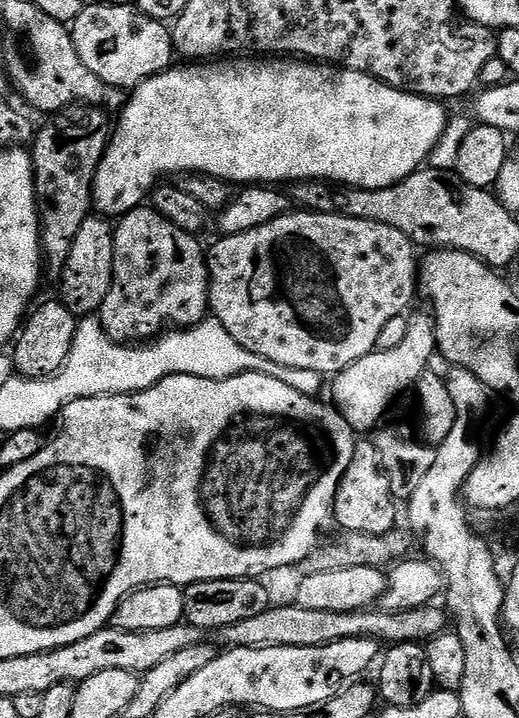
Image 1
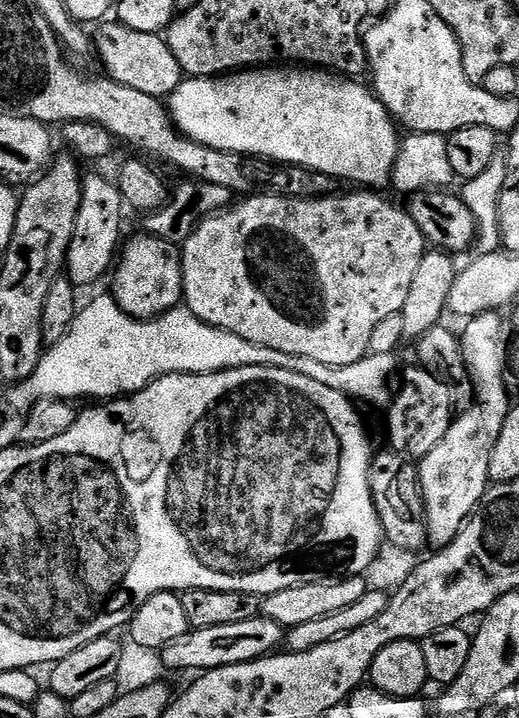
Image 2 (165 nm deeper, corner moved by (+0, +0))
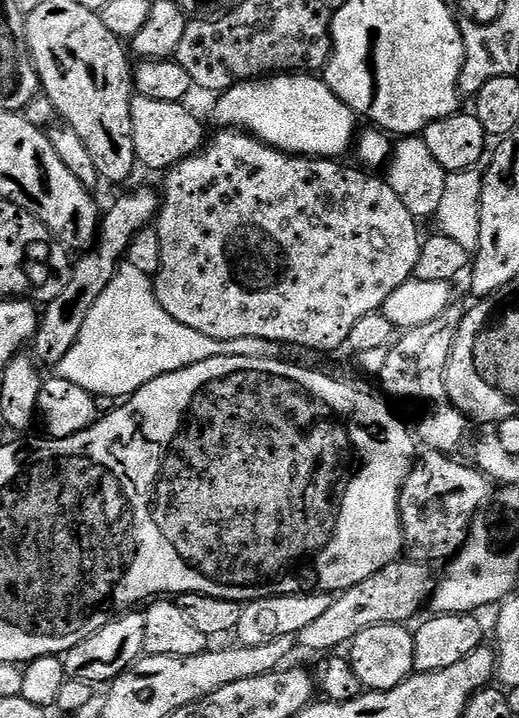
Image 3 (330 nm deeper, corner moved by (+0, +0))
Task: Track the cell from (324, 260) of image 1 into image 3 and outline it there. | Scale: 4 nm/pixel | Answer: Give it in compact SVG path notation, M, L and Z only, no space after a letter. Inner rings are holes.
M220 130L195 156L174 165L163 177L164 192L162 188L160 210L154 221L158 242L162 242L162 266L154 277L156 297L158 302L162 302L162 310L166 310L170 318L178 318L182 326L190 326L190 330L198 330L209 338L233 340L249 336L272 340L281 346L294 344L298 348L313 348L316 352L332 352L340 347L343 349L350 338L350 330L354 330L358 321L366 318L366 314L381 311L386 298L390 298L398 286L415 277L422 235L417 218L398 198L387 179L380 177L379 180L376 177L379 175L369 174L359 167L347 168L340 163L344 162L279 152L247 132Z

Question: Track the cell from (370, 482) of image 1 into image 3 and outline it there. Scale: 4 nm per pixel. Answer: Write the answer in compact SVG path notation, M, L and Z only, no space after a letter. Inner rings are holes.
M431 450L425 451L413 463L400 491L400 529L404 532L404 547L411 559L447 562L467 542L474 518L490 500L489 477L468 464L459 464L451 455Z

